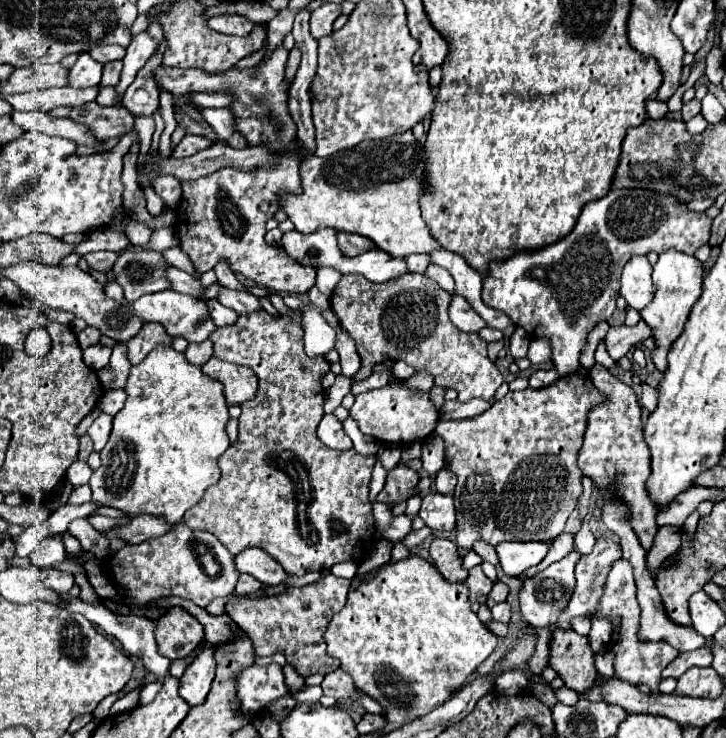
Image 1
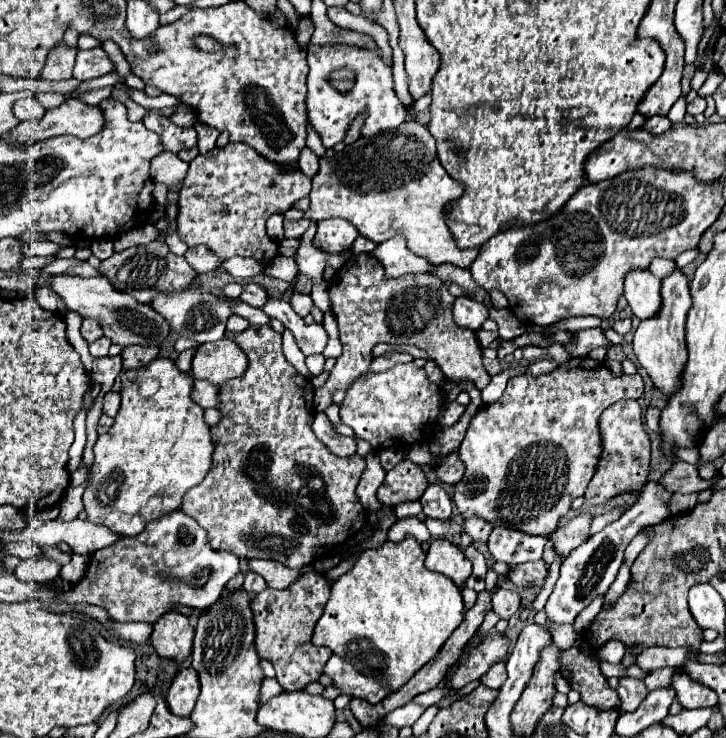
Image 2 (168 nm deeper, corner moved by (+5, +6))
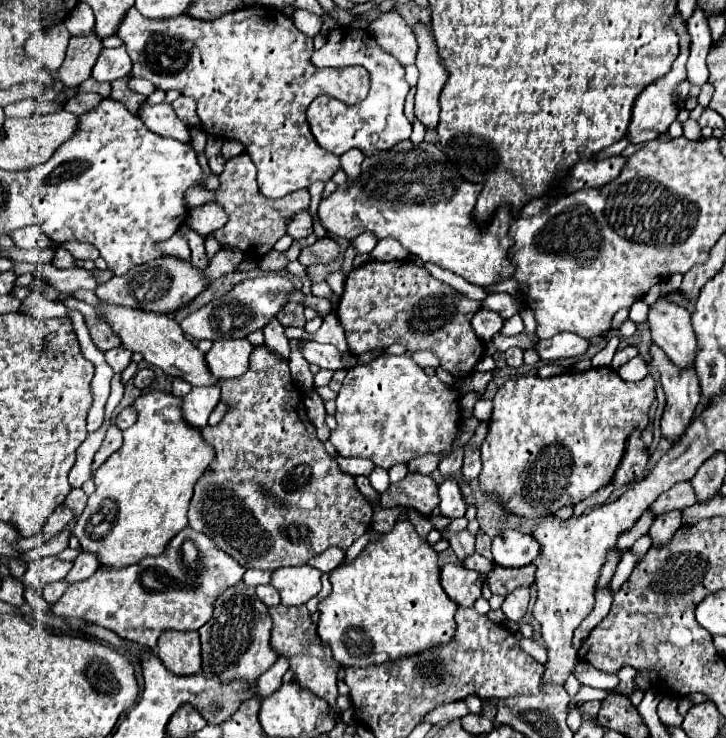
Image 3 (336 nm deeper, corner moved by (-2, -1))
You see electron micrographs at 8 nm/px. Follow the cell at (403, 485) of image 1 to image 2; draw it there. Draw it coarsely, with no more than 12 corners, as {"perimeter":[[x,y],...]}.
{"perimeter":[[403,460],[377,490],[383,506],[419,500],[427,488],[421,466]]}

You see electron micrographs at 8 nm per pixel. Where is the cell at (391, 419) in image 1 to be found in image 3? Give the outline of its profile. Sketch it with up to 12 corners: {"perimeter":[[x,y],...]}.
{"perimeter":[[412,361],[348,369],[330,443],[378,467],[446,455],[460,393]]}

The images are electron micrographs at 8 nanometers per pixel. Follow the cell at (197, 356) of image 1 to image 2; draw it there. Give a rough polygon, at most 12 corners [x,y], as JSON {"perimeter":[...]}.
{"perimeter":[[195,348],[183,350],[177,358],[177,368],[181,372],[191,370],[191,360]]}

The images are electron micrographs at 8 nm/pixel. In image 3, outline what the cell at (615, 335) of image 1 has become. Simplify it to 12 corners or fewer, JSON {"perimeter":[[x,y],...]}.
{"perimeter":[[560,333],[540,341],[536,353],[542,361],[580,359],[586,339]]}

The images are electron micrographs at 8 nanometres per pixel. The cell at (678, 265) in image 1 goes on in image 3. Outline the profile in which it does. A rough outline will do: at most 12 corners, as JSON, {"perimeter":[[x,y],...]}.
{"perimeter":[[652,345],[652,365],[668,399],[662,437],[678,443],[700,401],[692,367],[678,371]]}

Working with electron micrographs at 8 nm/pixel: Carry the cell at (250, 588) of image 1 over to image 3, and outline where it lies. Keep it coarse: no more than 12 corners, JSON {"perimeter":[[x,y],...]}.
{"perimeter":[[258,585],[258,599],[268,607],[280,603],[272,585]]}

